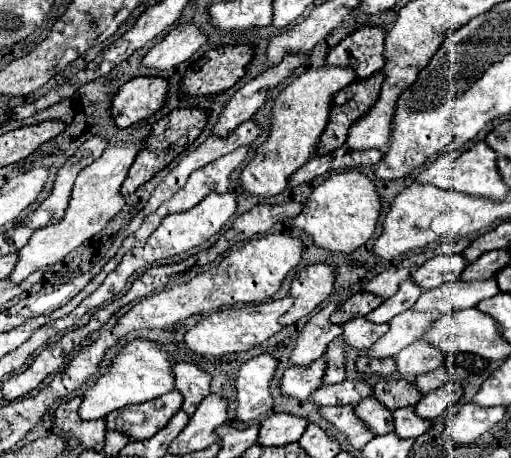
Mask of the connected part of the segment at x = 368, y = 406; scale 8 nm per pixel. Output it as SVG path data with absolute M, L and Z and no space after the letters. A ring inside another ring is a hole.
M369 396L367 400L361 400L361 402L355 406L355 414L361 418L363 426L367 426L375 436L393 432L391 410L383 408L383 404L379 404L373 396Z

